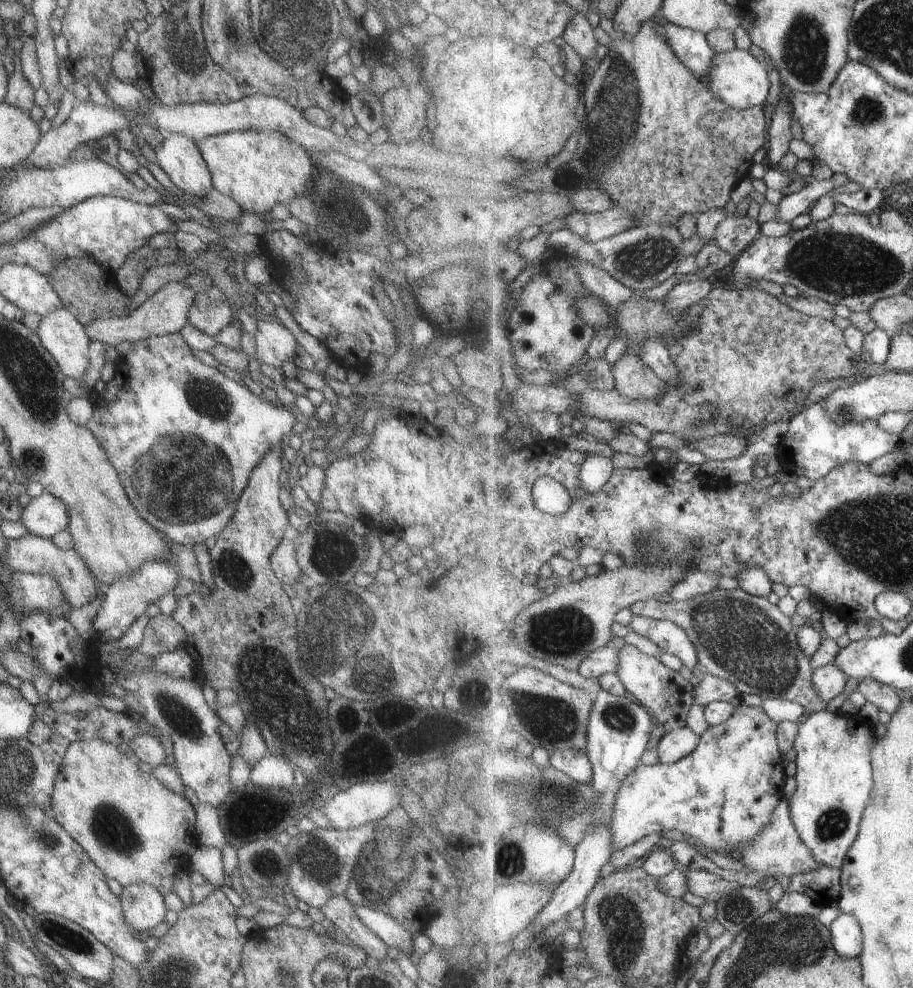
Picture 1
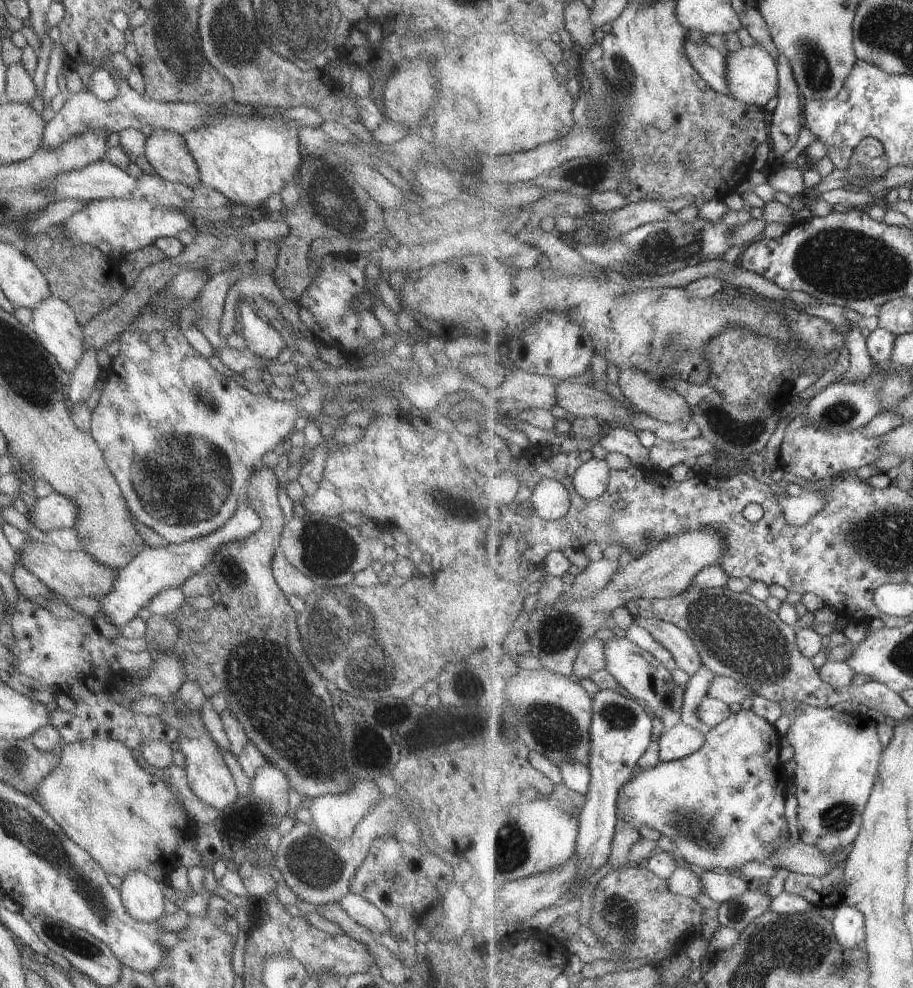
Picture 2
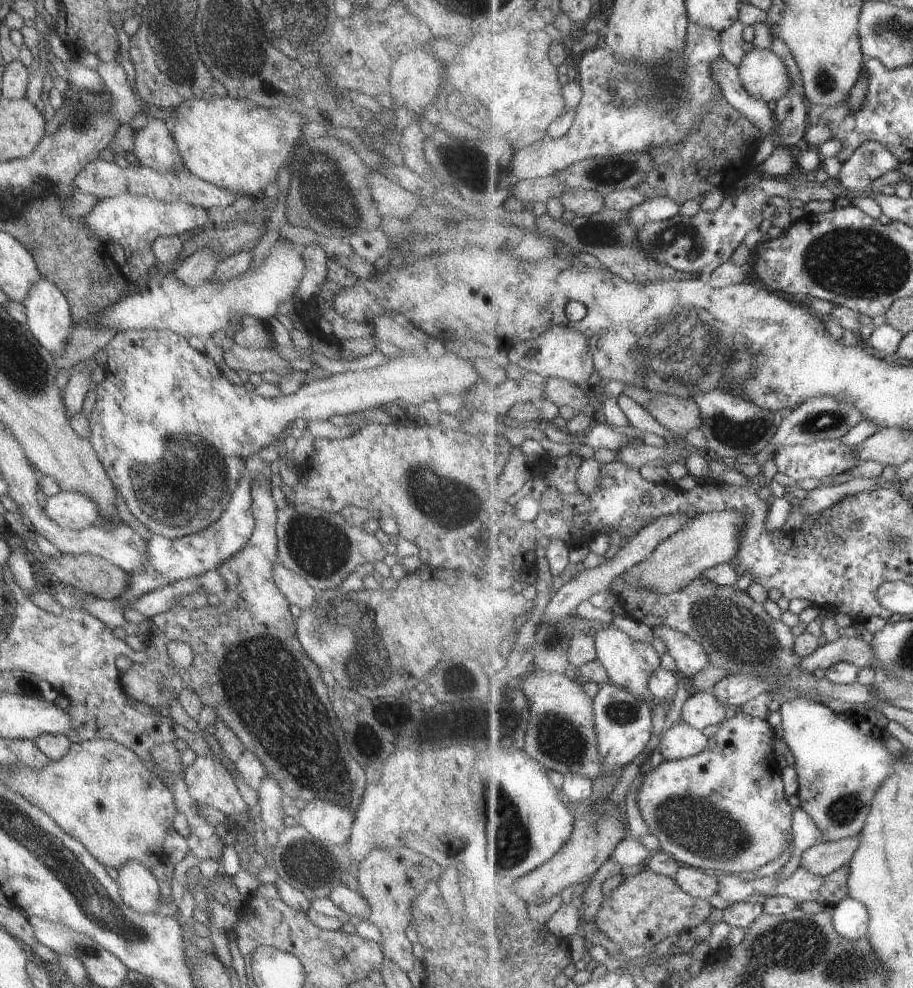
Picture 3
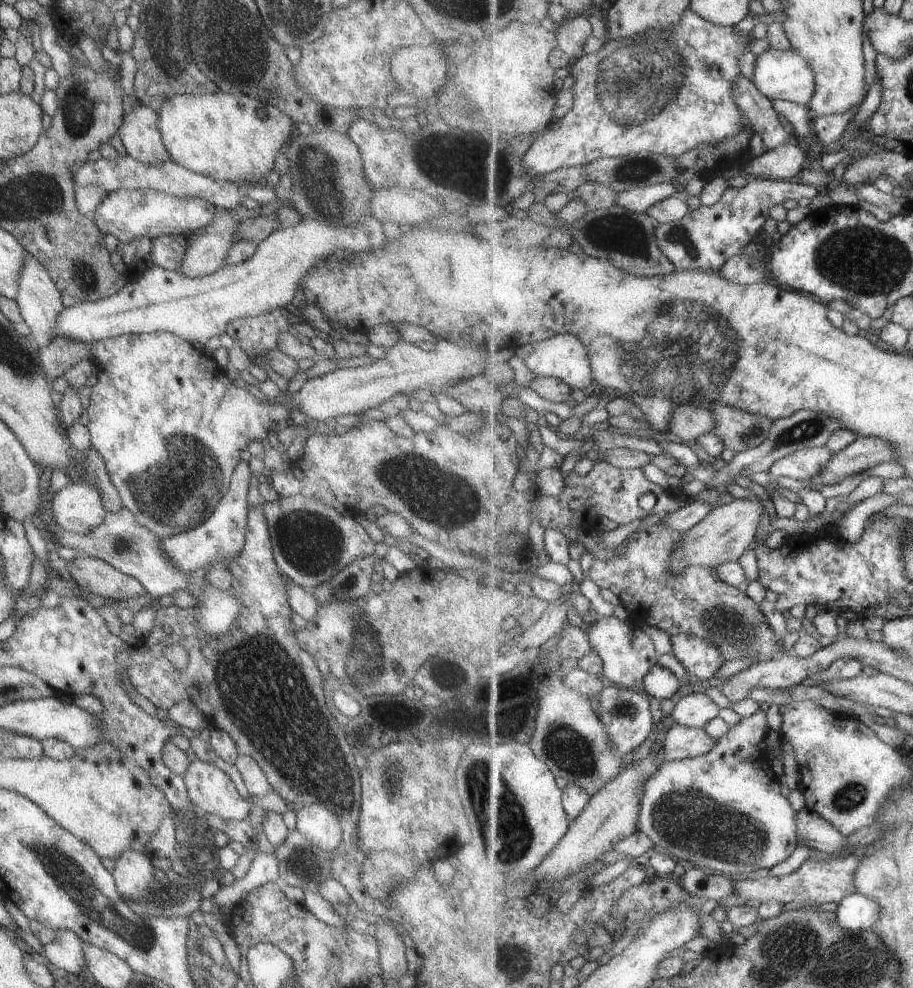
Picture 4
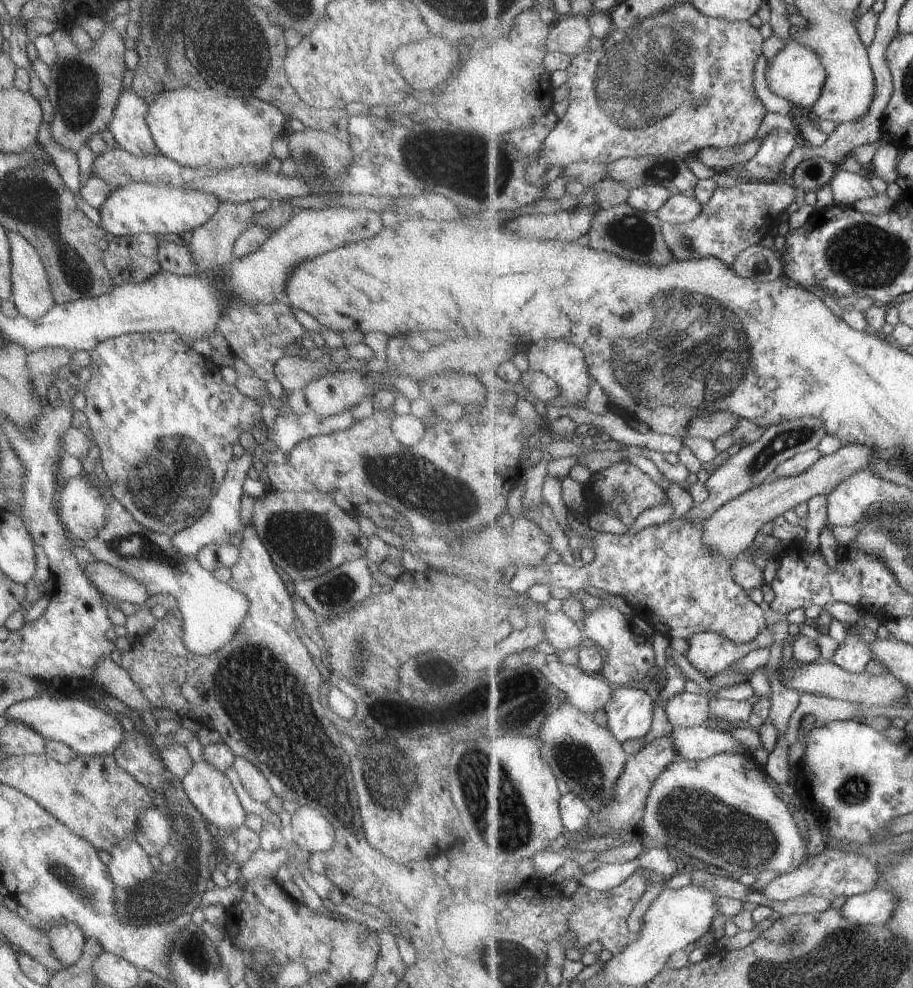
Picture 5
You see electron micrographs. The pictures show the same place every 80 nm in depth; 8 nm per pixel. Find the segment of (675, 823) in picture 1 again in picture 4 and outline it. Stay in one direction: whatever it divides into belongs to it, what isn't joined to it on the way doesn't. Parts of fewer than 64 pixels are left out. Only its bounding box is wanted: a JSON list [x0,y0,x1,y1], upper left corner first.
[638,710,799,877]

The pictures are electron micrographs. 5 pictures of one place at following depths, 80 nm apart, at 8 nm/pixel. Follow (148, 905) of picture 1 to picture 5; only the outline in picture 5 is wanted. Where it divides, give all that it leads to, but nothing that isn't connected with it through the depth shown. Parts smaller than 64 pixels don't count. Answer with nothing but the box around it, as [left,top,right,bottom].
[105,838,153,888]

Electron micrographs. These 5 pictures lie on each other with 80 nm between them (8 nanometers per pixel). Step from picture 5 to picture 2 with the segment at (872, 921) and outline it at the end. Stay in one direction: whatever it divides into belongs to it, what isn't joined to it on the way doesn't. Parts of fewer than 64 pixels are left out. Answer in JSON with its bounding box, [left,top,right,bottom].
[832,905,866,948]

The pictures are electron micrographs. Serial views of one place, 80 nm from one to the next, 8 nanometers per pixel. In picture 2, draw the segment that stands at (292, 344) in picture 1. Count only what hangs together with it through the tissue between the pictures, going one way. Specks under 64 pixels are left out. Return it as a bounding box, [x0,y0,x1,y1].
[239,310,289,363]

